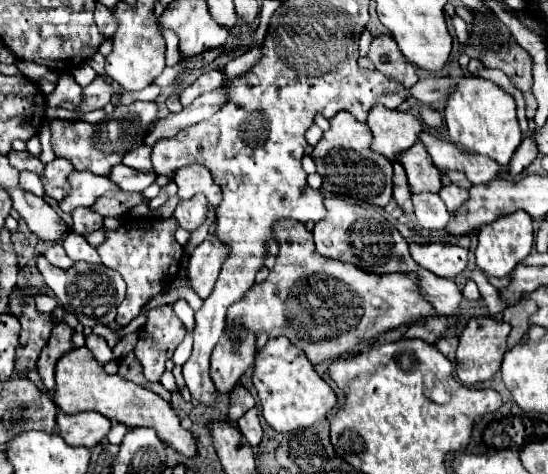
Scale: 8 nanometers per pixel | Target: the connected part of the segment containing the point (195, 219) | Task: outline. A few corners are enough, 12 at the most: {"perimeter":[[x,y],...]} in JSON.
{"perimeter":[[196,195],[178,203],[174,219],[194,231],[206,221],[208,201]]}

